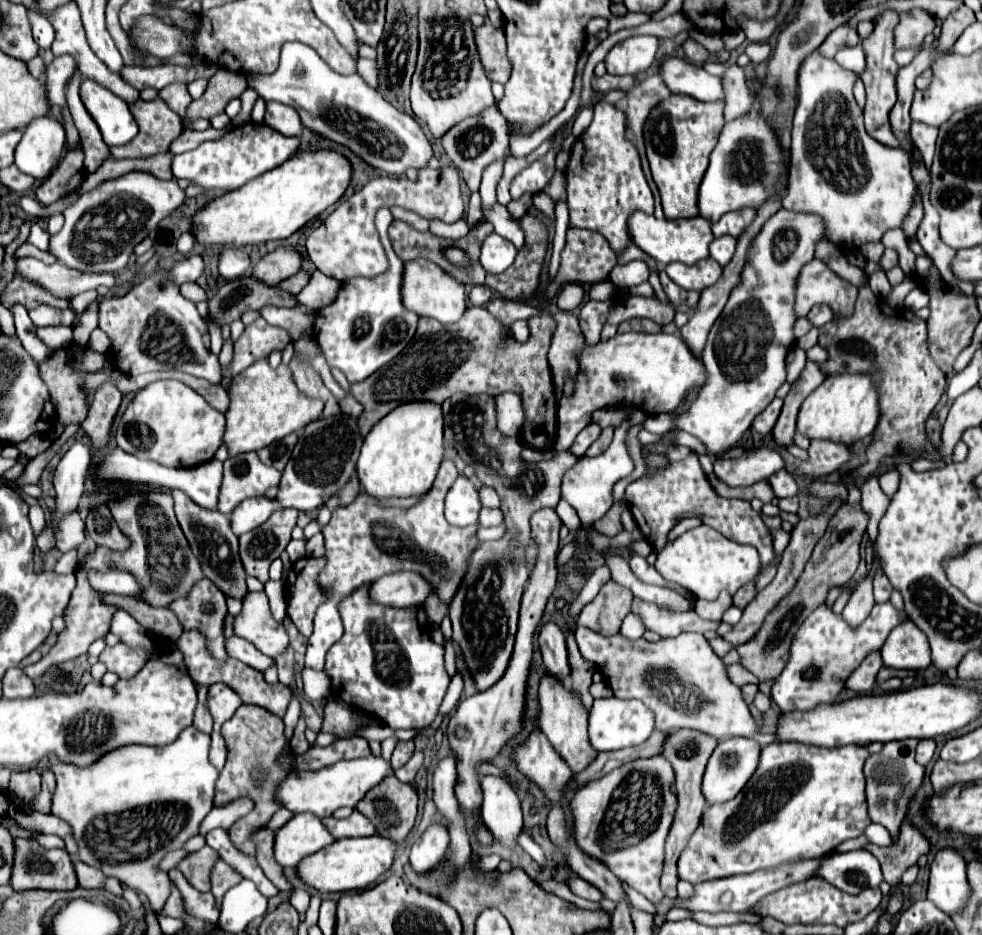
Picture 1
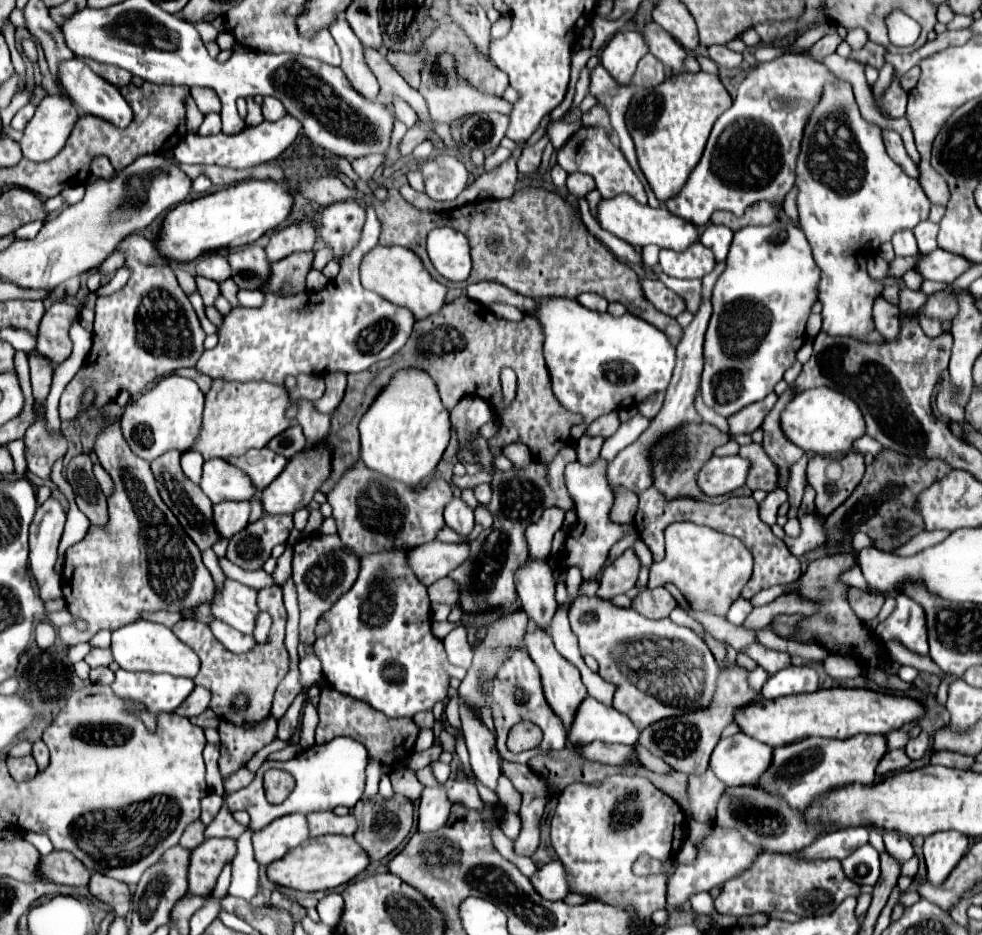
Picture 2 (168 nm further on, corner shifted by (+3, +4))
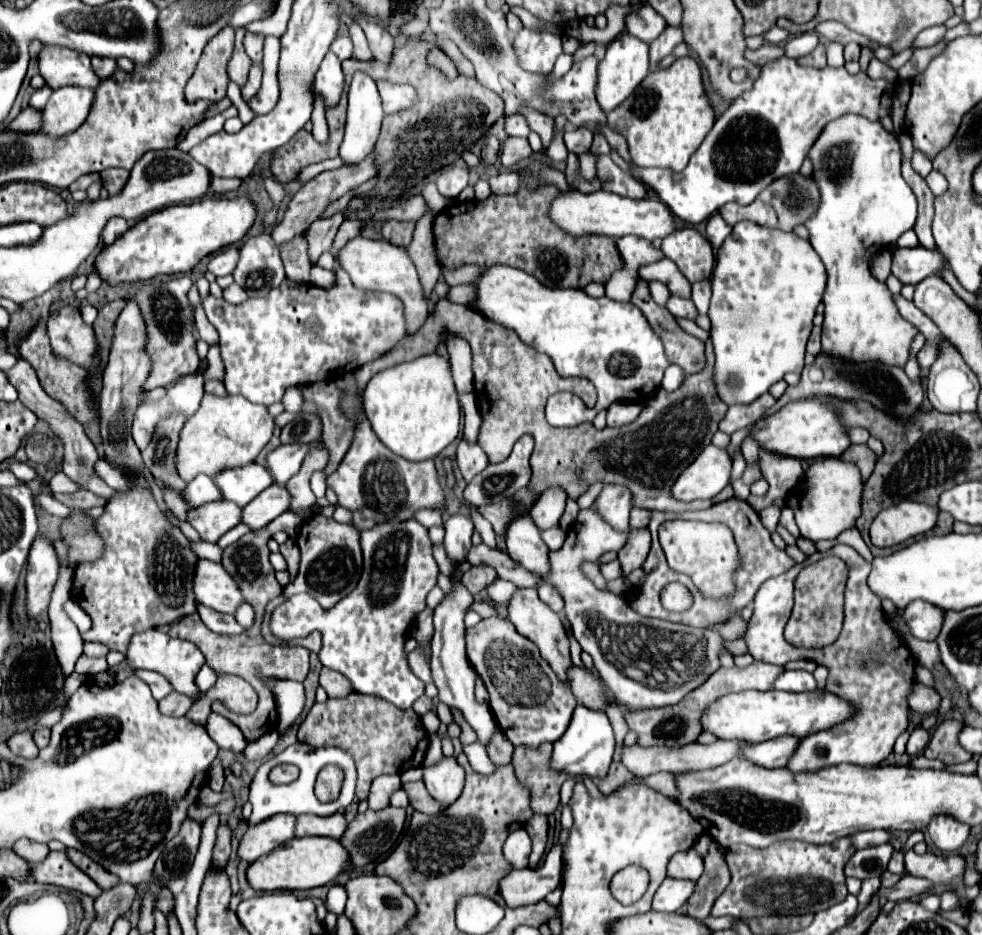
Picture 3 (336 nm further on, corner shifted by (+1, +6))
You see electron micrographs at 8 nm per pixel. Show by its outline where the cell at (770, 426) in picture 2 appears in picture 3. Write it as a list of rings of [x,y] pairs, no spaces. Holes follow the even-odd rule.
[[[760,450],[760,470],[764,474],[764,480],[770,484],[770,490],[766,492],[766,496],[748,498],[748,504],[756,512],[770,506],[776,498],[786,498],[790,490],[798,484],[798,480],[802,480],[804,476],[804,468],[798,458],[770,450]]]

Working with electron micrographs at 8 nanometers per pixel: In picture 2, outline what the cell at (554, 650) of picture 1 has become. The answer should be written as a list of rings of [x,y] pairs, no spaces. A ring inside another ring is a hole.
[[[526,560],[526,564],[522,564],[516,570],[514,582],[516,582],[518,598],[528,618],[532,618],[536,626],[548,630],[550,620],[558,608],[554,600],[556,578],[554,578],[554,570],[550,568],[550,564],[540,562],[540,560],[536,562]]]

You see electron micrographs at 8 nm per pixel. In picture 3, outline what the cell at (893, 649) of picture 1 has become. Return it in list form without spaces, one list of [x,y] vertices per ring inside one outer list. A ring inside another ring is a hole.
[[[914,600],[904,608],[902,620],[910,628],[914,638],[934,640],[942,628],[942,616],[944,616],[942,608],[926,604],[924,600]]]

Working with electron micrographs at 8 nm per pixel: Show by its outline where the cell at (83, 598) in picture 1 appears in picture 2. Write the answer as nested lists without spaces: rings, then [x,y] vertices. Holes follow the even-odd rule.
[[[120,420],[106,422],[102,426],[100,434],[96,436],[94,452],[96,452],[100,464],[104,466],[104,470],[112,476],[116,490],[114,490],[112,498],[108,500],[108,522],[104,526],[90,526],[84,540],[80,540],[78,544],[74,544],[66,550],[66,562],[64,562],[66,574],[62,572],[64,600],[68,604],[68,610],[74,616],[78,616],[78,618],[82,616],[88,622],[86,632],[78,632],[74,626],[60,628],[60,640],[66,646],[78,644],[78,642],[88,642],[98,630],[112,632],[126,624],[138,622],[138,620],[142,620],[142,612],[164,610],[164,612],[182,614],[188,608],[210,602],[212,594],[214,594],[214,580],[212,580],[212,574],[208,572],[208,568],[202,564],[198,546],[190,540],[190,536],[184,532],[184,528],[180,526],[176,516],[162,502],[162,498],[156,490],[156,480],[152,476],[150,464],[146,460],[142,460],[140,456],[136,456],[130,450],[130,446],[126,444],[126,440],[122,436]],[[148,562],[156,562],[156,580],[160,580],[162,598],[154,592],[154,588],[150,584],[150,564]]]

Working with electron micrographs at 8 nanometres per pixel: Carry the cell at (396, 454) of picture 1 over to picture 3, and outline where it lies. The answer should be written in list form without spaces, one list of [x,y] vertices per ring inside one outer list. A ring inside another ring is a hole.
[[[440,354],[420,356],[378,372],[364,390],[364,412],[380,442],[410,462],[436,458],[460,432],[460,404],[450,364]]]

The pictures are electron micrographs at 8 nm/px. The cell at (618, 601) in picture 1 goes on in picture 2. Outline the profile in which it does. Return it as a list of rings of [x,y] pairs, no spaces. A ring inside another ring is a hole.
[[[628,548],[620,558],[606,564],[606,568],[602,570],[598,596],[610,600],[614,594],[628,592],[630,588],[634,588],[640,568],[642,568],[642,564],[640,564],[638,556],[634,554],[632,548]]]

